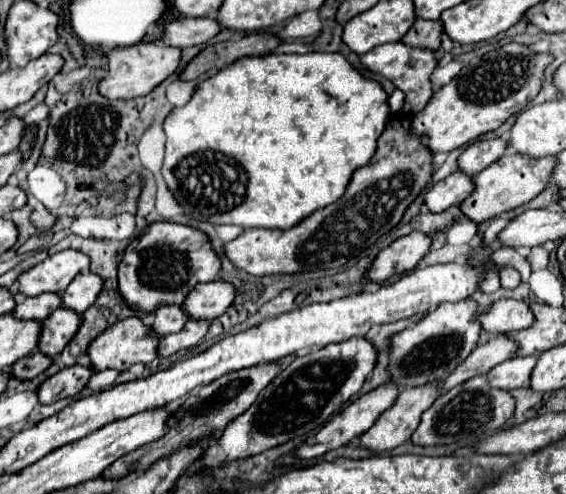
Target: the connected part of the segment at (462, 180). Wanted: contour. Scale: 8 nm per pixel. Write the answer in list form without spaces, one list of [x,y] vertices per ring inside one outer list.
[[[455,171],[433,185],[433,189],[425,195],[425,205],[435,213],[445,211],[455,203],[463,203],[469,193],[473,193],[473,179],[463,171]]]

